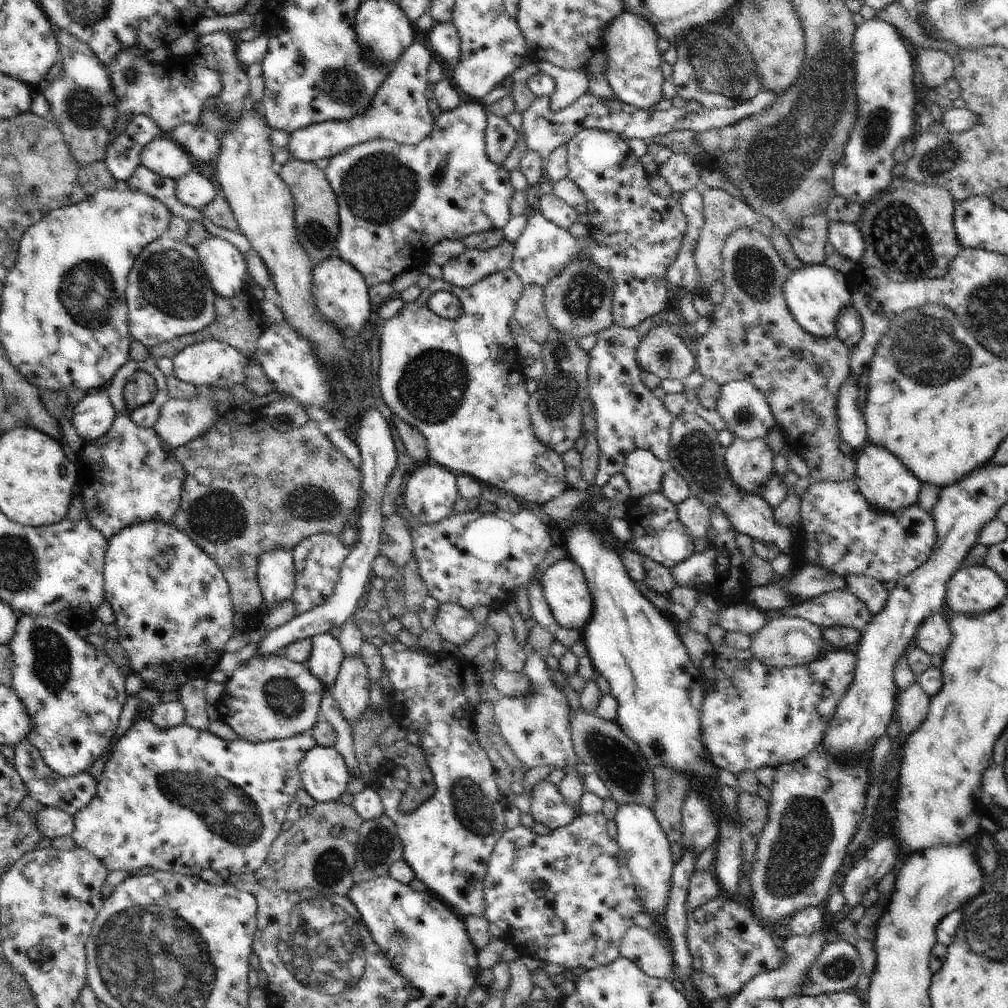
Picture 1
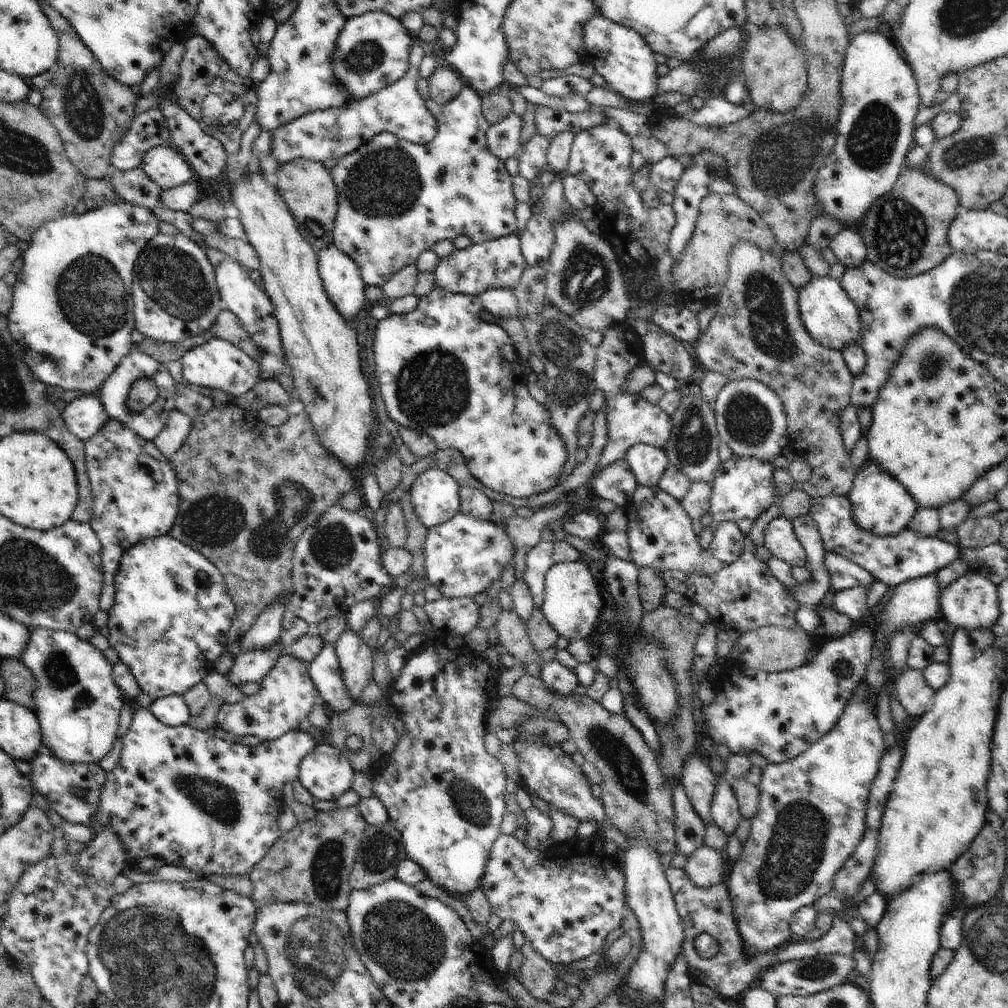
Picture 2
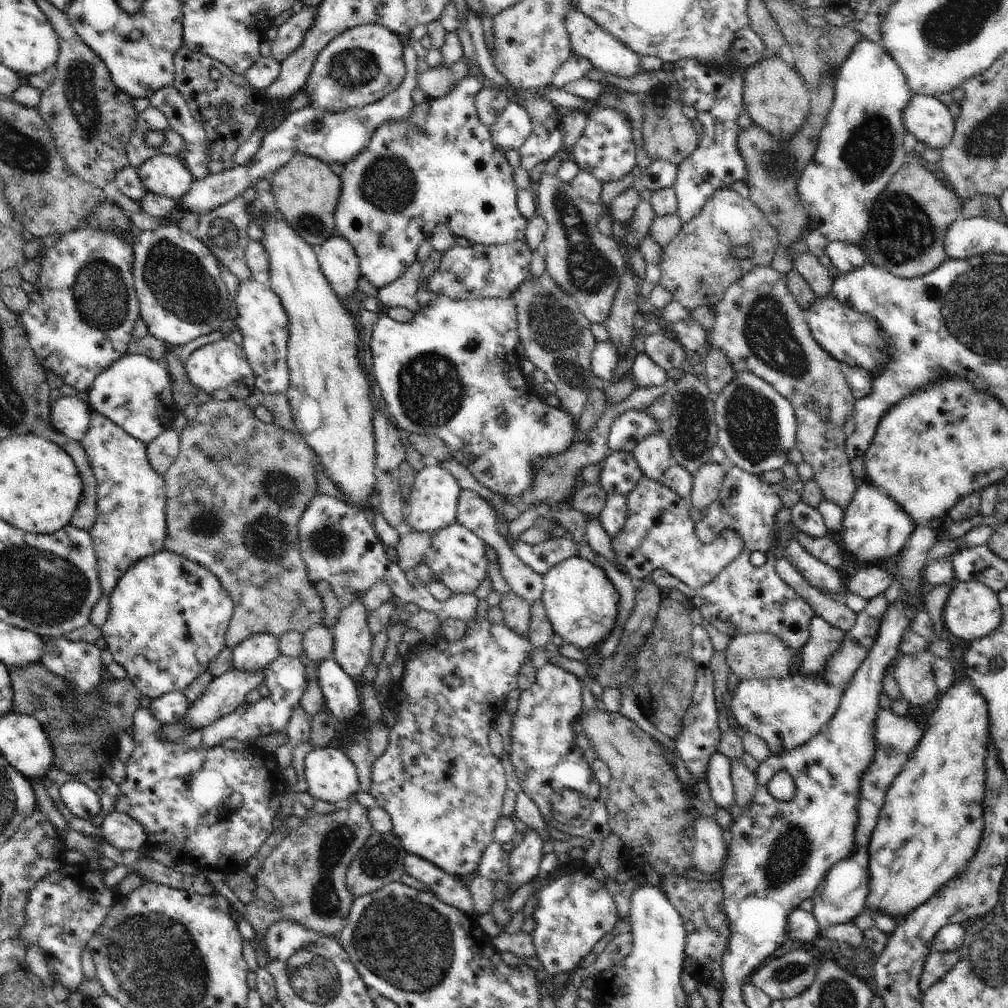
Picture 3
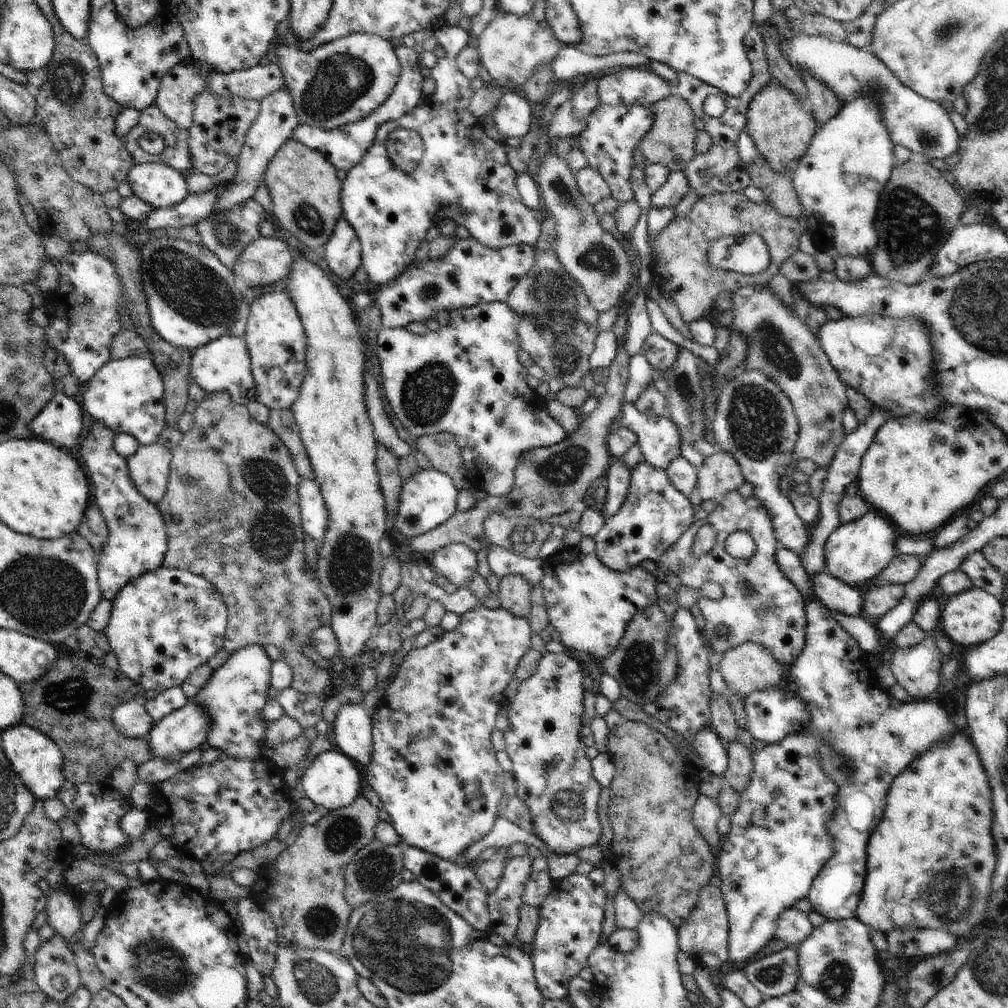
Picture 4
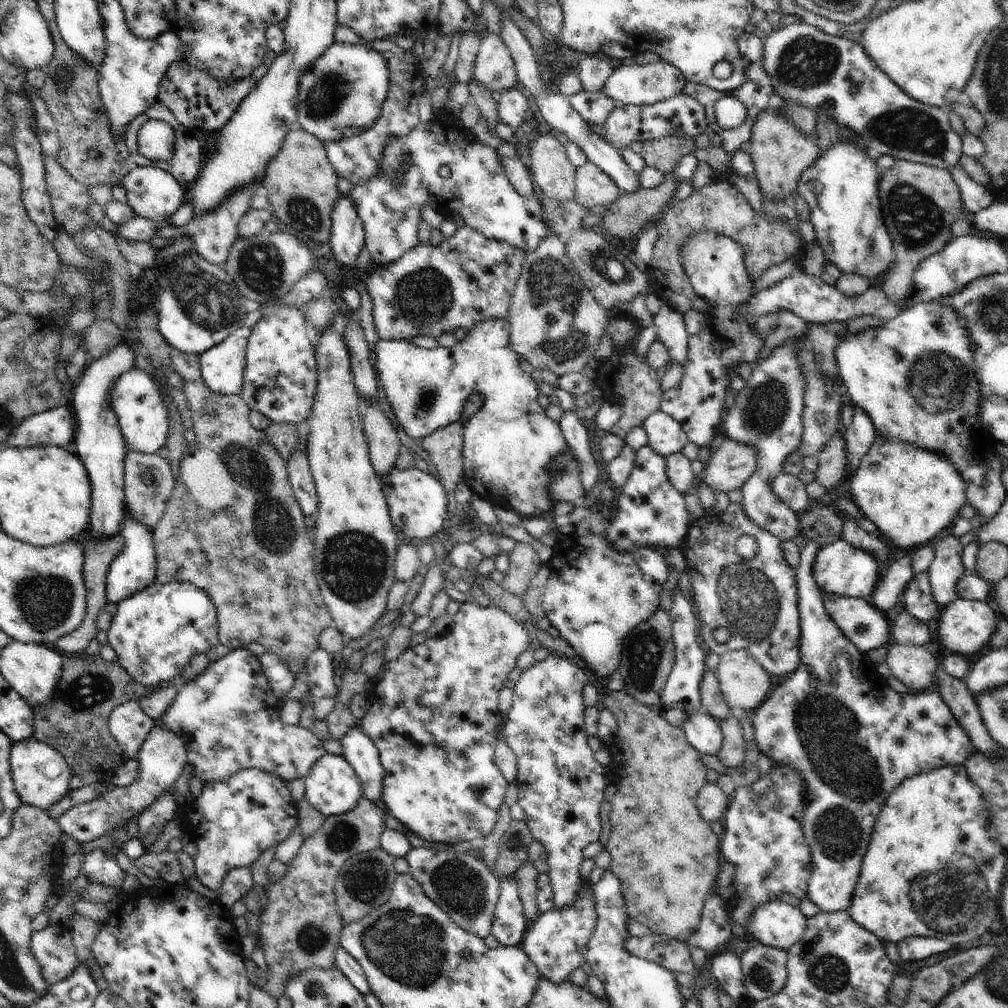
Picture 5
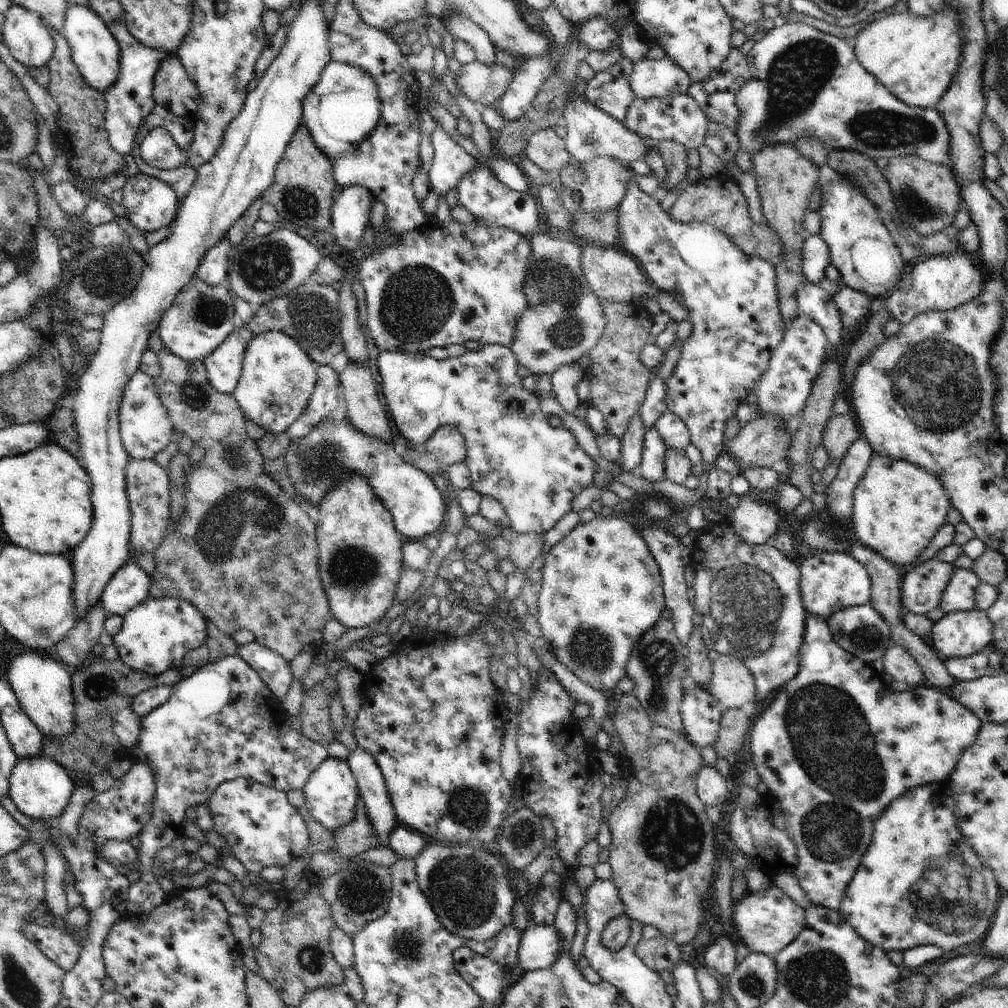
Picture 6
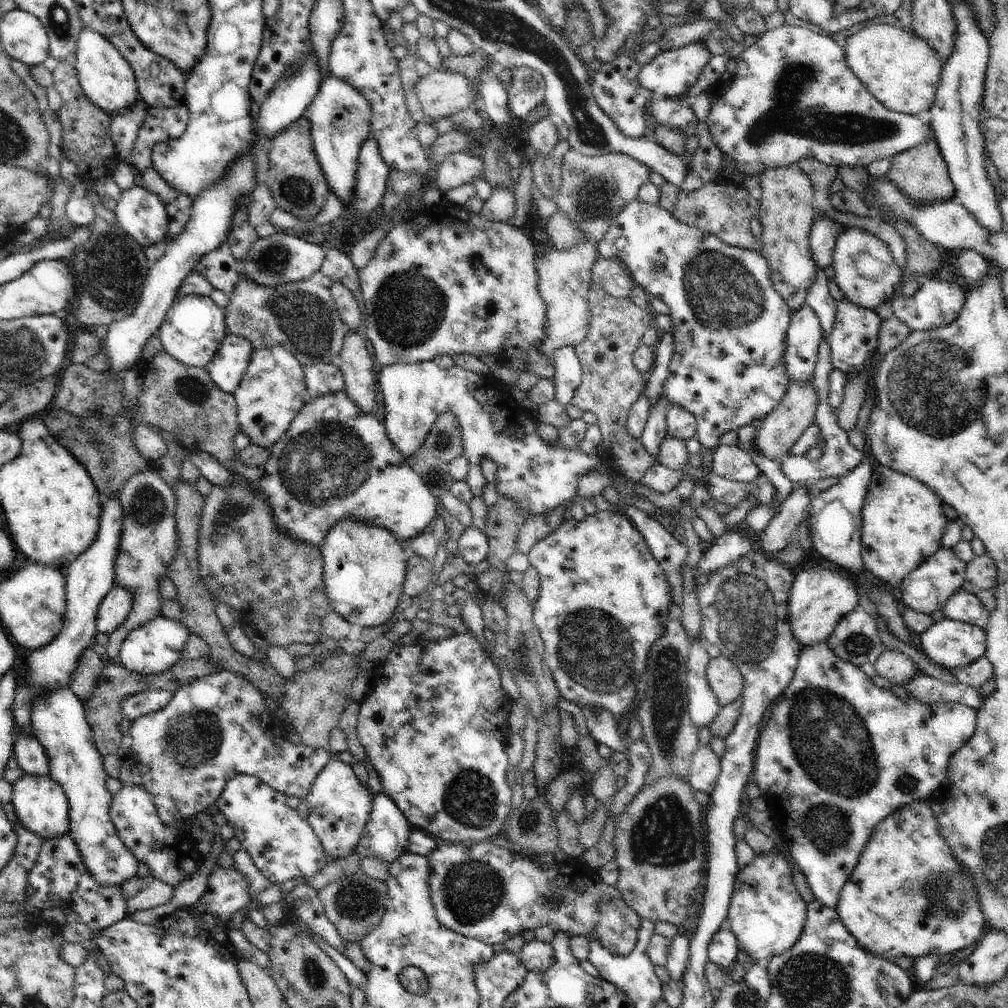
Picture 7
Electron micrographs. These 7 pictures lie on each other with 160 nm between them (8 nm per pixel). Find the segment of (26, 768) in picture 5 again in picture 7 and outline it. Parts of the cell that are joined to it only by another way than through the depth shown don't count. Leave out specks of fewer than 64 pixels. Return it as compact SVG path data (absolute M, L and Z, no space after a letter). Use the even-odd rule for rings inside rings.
M24 775L13 785L11 802L18 821L44 841L57 839L69 831L69 802L62 787L50 776Z

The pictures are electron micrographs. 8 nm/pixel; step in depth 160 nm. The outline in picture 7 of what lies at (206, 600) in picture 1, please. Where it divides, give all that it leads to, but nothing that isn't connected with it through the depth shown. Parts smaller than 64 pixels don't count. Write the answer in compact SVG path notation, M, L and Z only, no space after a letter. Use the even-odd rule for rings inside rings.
M161 614L128 634L119 650L119 662L128 670L143 675L163 673L181 659L182 649L191 634L182 620L167 619Z

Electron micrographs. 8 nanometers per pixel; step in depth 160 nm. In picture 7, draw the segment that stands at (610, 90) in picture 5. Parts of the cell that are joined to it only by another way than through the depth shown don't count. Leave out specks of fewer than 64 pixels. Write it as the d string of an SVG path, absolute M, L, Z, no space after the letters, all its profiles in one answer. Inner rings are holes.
M696 41L681 48L660 51L648 64L641 67L638 80L642 86L651 90L654 96L671 99L686 94L695 84L704 66L710 62L712 53L707 49L703 41Z

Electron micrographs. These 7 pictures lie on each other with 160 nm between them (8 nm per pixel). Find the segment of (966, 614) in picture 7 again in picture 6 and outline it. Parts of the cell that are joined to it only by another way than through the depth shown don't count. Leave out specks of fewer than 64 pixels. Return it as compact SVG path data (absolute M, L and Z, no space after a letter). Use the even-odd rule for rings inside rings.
M955 568L948 586L945 586L939 607L945 614L978 609L975 592L980 583L979 576L972 570Z

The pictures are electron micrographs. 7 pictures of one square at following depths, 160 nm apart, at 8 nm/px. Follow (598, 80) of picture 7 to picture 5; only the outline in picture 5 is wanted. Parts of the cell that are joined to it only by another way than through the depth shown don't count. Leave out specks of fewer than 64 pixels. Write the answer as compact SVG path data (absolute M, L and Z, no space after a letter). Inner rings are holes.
M603 88L595 91L585 91L569 96L569 103L580 116L592 126L601 125L609 114L618 106L619 102L613 101Z

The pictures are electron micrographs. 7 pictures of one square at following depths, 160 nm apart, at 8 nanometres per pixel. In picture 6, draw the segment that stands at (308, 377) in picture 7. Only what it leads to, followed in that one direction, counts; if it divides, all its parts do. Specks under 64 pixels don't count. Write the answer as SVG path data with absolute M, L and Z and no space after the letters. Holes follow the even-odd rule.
M317 365L315 371L317 377L308 404L298 420L285 432L292 439L309 436L310 431L340 404L338 388L341 382L336 370L330 365Z

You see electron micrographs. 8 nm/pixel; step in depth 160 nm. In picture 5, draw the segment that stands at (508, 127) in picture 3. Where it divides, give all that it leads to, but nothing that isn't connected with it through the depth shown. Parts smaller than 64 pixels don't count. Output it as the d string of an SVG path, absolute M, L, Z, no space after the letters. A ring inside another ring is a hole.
M520 86L502 92L497 96L499 120L508 124L513 130L527 121L529 99L520 91Z

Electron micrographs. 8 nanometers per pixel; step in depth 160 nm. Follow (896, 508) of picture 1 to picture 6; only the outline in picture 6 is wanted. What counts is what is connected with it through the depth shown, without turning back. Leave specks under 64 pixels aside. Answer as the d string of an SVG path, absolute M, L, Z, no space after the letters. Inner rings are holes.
M824 551L805 559L799 566L799 589L807 617L828 622L829 618L844 607L863 605L871 600L871 578L867 570L848 552Z

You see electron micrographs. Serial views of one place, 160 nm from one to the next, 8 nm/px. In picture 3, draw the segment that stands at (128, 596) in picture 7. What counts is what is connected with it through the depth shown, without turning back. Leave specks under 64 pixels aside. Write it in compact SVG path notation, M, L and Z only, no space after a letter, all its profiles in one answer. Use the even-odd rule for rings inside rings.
M93 411L90 430L82 442L88 456L88 463L97 481L97 516L89 534L94 542L98 562L98 579L104 596L111 596L124 572L136 564L140 558L156 554L163 550L168 534L166 521L166 480L160 476L148 460L147 445L130 436L124 430L108 420L100 412Z

